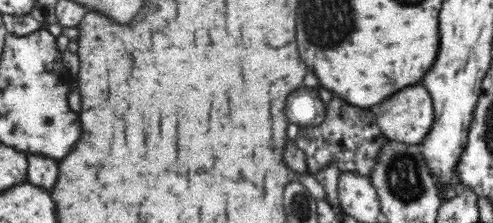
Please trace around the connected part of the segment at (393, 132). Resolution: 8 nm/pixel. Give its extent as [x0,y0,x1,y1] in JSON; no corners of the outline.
[375,84,434,145]

